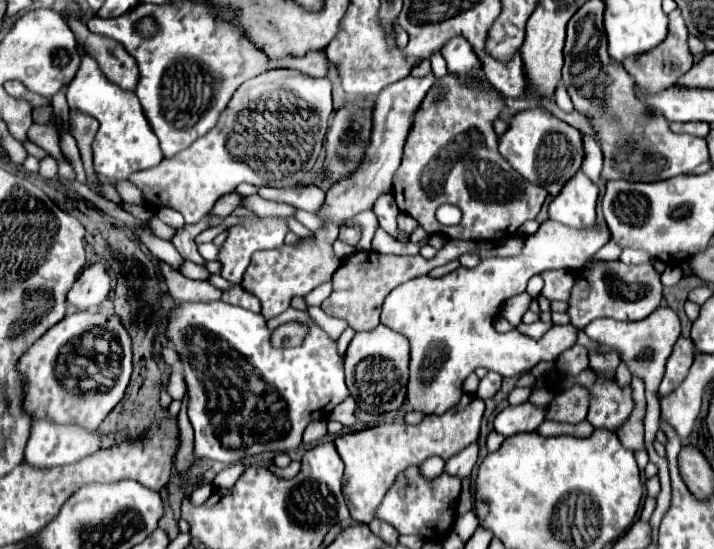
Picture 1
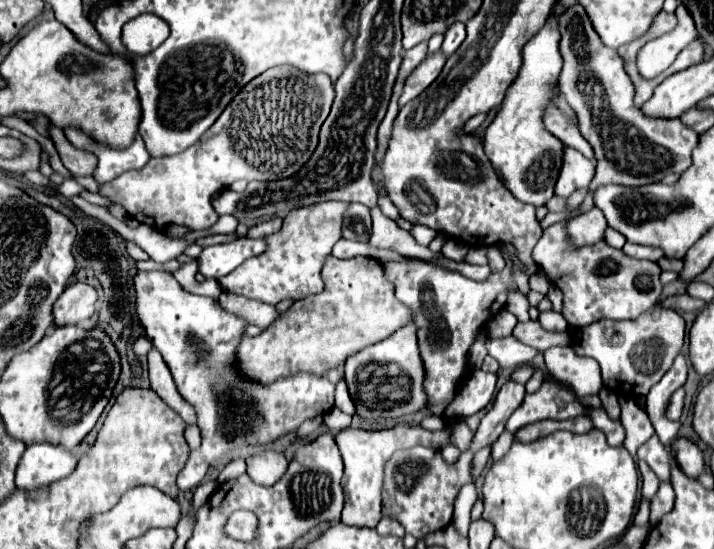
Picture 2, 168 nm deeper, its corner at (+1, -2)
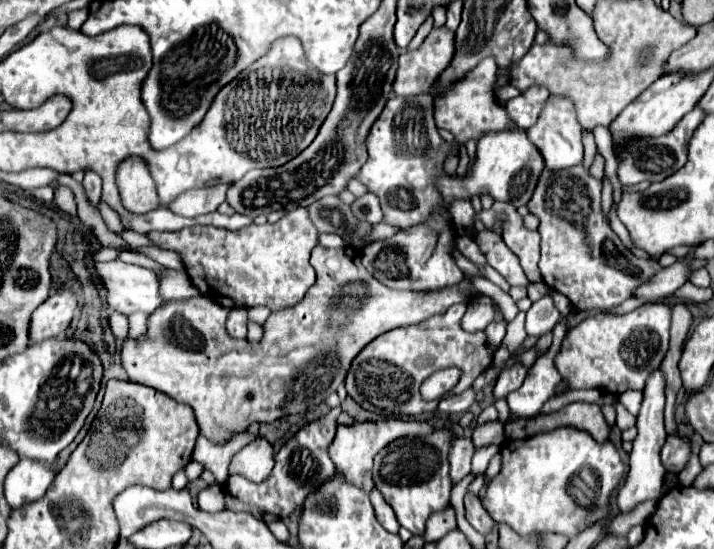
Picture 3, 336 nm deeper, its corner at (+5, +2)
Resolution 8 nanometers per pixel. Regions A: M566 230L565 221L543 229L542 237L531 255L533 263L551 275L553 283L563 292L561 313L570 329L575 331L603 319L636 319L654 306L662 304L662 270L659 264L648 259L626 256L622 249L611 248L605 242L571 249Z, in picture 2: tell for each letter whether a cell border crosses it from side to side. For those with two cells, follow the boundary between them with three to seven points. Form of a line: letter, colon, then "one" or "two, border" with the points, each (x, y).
A: one

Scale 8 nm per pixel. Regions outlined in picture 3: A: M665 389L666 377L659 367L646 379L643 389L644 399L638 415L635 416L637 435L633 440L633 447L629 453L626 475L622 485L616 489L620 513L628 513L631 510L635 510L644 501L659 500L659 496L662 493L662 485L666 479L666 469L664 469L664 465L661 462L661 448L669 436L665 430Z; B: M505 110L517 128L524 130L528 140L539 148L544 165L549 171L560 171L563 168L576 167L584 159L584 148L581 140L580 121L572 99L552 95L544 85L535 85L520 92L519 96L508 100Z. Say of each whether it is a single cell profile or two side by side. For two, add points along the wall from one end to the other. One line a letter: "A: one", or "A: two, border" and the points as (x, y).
A: one
B: two, border (550, 93), (538, 114), (538, 119), (524, 130)

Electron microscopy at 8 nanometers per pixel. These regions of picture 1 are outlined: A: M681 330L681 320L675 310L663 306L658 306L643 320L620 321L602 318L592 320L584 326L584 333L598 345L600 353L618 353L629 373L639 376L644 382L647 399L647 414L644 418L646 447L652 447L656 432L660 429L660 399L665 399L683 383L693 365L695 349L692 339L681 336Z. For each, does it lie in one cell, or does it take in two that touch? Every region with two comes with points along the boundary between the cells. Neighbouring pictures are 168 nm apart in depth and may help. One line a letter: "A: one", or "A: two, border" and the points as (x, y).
A: two, border (680, 335), (665, 363), (663, 375), (657, 389), (659, 399)

